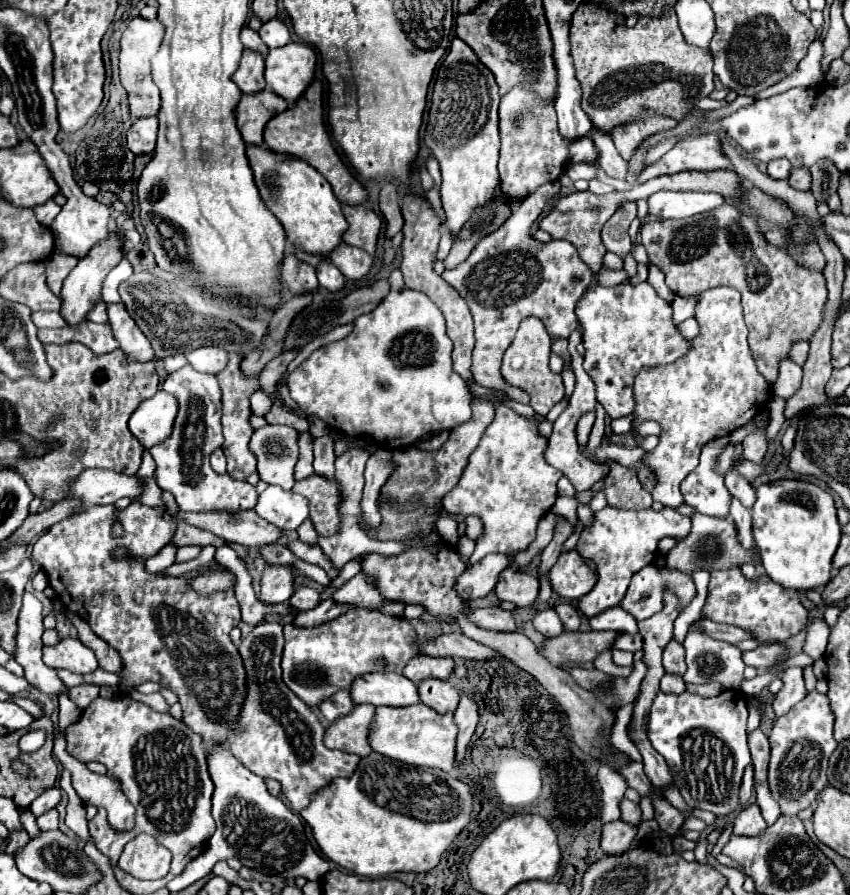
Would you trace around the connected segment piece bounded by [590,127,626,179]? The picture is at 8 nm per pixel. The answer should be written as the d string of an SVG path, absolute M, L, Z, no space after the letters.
M592 129L590 131L592 141L598 149L598 165L606 171L608 177L616 177L616 179L624 179L626 177L626 161L620 157L620 153L614 149L612 137L608 133L602 133L600 129Z

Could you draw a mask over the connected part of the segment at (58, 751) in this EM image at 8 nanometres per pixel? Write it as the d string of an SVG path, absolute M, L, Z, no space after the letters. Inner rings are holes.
M58 733L56 741L54 741L53 755L64 765L64 769L72 771L72 785L76 789L76 793L80 795L80 799L86 803L86 805L94 805L94 807L104 807L108 811L108 823L114 831L132 831L134 829L134 807L130 805L130 801L126 801L126 797L122 795L120 791L120 785L116 779L108 777L108 775L96 775L92 773L84 763L80 763L78 759L70 757L66 753L66 741L64 741L64 735Z

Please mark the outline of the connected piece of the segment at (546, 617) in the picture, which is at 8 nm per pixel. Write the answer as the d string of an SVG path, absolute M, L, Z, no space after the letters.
M546 609L542 613L538 613L534 619L532 619L534 627L544 635L544 637L556 637L564 631L564 625L558 617L558 613L554 609Z

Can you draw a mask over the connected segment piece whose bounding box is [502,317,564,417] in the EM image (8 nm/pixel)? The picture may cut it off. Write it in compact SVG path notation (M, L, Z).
M528 317L520 323L516 339L506 349L504 361L502 361L502 377L510 385L520 387L530 395L530 405L536 411L536 415L540 415L540 417L546 417L546 413L564 397L562 377L548 369L548 357L550 357L550 337L540 319Z

